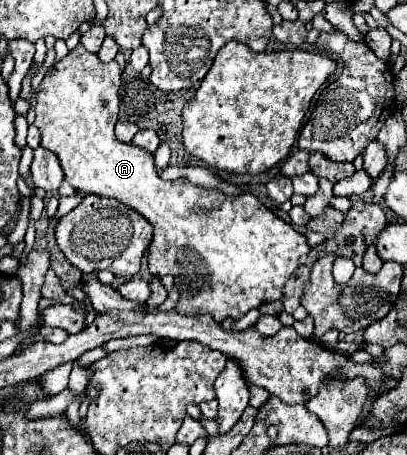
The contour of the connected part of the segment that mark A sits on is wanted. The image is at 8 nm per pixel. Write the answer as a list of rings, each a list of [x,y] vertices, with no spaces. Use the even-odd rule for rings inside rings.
[[[78,44],[74,50],[70,50],[68,56],[62,58],[62,62],[56,64],[56,70],[54,70],[54,74],[52,74],[50,78],[44,78],[44,80],[42,80],[40,90],[38,90],[38,94],[36,94],[36,120],[34,120],[34,124],[36,124],[36,126],[40,128],[40,132],[42,132],[42,144],[40,144],[40,146],[52,150],[52,152],[60,158],[62,168],[64,168],[66,182],[68,182],[70,186],[74,186],[74,188],[76,188],[78,192],[82,192],[82,194],[96,194],[96,196],[116,198],[118,202],[122,202],[122,204],[134,208],[136,212],[140,212],[140,214],[152,224],[152,228],[154,228],[154,238],[152,238],[152,242],[150,242],[150,246],[148,246],[148,268],[150,268],[152,274],[170,274],[170,276],[174,276],[174,286],[176,286],[178,292],[180,292],[180,300],[178,300],[178,304],[176,304],[176,312],[178,312],[178,314],[184,314],[184,316],[208,314],[208,316],[212,316],[216,322],[222,322],[222,320],[226,320],[226,318],[238,320],[238,318],[242,318],[250,308],[256,308],[256,306],[260,306],[260,304],[264,304],[264,302],[280,300],[280,298],[282,298],[282,288],[284,288],[284,284],[286,284],[288,278],[298,270],[298,260],[300,260],[300,256],[304,256],[304,254],[308,254],[308,252],[312,250],[312,248],[308,246],[306,236],[300,234],[300,232],[296,232],[290,224],[286,224],[286,222],[284,222],[282,218],[278,218],[276,214],[272,214],[254,194],[248,194],[248,192],[246,192],[246,194],[242,194],[242,196],[230,198],[230,196],[226,196],[226,194],[222,194],[222,192],[218,192],[218,190],[204,190],[204,188],[200,188],[200,186],[194,186],[188,178],[178,178],[178,180],[174,180],[174,182],[162,180],[160,174],[158,174],[158,170],[156,170],[156,164],[154,164],[154,154],[150,154],[148,150],[138,148],[138,146],[134,146],[134,144],[124,144],[124,142],[120,142],[120,140],[116,138],[116,134],[114,134],[114,124],[116,124],[118,112],[120,112],[120,108],[118,108],[118,106],[120,106],[120,98],[118,98],[120,80],[122,80],[122,70],[120,70],[120,66],[116,64],[116,60],[112,60],[112,62],[106,64],[106,62],[102,62],[102,60],[98,58],[98,54],[88,52],[88,50],[86,50],[84,46],[80,46],[80,44]]]

